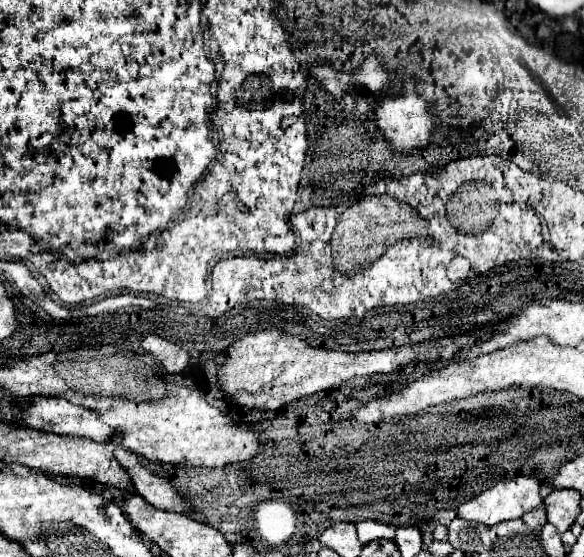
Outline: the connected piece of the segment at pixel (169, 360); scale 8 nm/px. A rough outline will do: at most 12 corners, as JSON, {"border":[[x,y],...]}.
{"border":[[147,336],[141,346],[171,374],[183,372],[189,354],[161,336]]}

